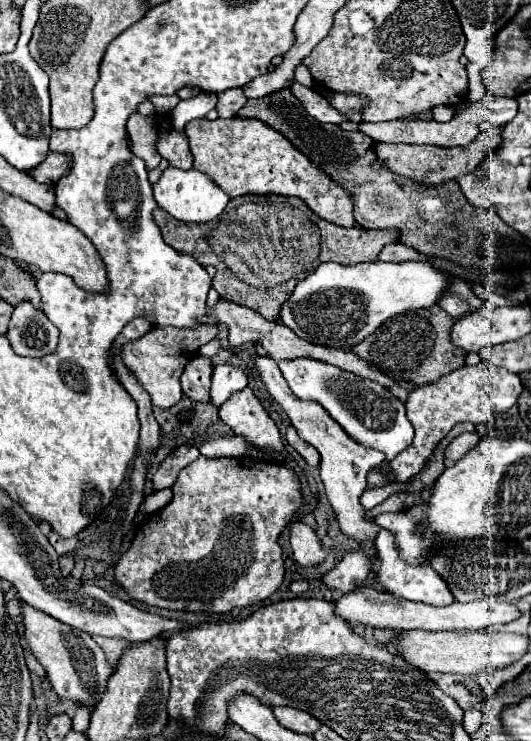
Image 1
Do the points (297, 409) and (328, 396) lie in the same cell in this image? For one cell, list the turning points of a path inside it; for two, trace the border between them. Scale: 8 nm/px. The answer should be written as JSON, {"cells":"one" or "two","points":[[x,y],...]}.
{"cells":"two","points":[[284,377],[290,389],[300,399],[311,402],[315,401],[322,405],[330,414],[330,417],[337,421],[354,441],[358,442]]}

